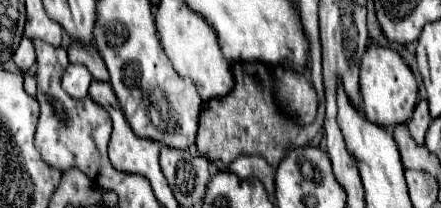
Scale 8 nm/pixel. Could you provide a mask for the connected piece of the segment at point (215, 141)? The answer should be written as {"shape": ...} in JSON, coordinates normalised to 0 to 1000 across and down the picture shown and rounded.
{"shape":[[[533,303],[528,313],[528,370],[533,370],[533,418],[519,457],[501,466],[501,476],[478,476],[460,505],[456,524],[456,563],[451,563],[451,639],[447,639],[447,707],[456,736],[465,736],[478,764],[501,764],[506,784],[524,784],[533,755],[542,745],[592,745],[610,774],[610,793],[628,803],[628,784],[646,755],[646,736],[660,707],[683,707],[683,697],[701,697],[701,678],[732,630],[732,553],[737,524],[723,524],[719,572],[696,601],[696,611],[678,611],[669,601],[660,572],[651,572],[624,505],[624,466],[619,466],[619,322],[601,313],[601,303]]]}

